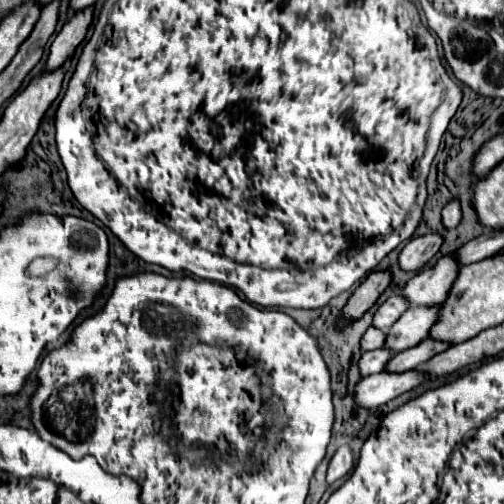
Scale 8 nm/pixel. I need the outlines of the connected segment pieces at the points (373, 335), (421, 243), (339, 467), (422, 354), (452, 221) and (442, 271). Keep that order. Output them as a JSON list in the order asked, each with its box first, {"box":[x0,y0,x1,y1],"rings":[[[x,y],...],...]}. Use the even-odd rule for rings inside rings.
[{"box":[360,329,384,353],"rings":[[[368,329],[364,335],[362,335],[362,339],[360,339],[360,351],[364,353],[364,351],[372,351],[372,349],[380,349],[382,347],[382,343],[384,343],[384,333],[380,333],[378,329]]]},{"box":[398,235,440,271],"rings":[[[422,235],[410,239],[398,255],[398,265],[402,271],[420,271],[440,249],[440,235]]]},{"box":[326,445,354,485],"rings":[[[348,445],[340,447],[340,449],[334,453],[334,457],[330,459],[330,467],[328,467],[328,473],[326,473],[326,483],[332,485],[334,481],[338,481],[338,479],[342,479],[344,475],[348,475],[350,469],[352,469],[352,465],[354,465],[354,459],[352,459],[350,447],[348,447]]]},{"box":[384,339,450,373],"rings":[[[424,339],[420,345],[404,351],[404,353],[396,353],[396,357],[392,357],[384,371],[388,373],[404,373],[404,371],[412,371],[420,365],[424,365],[428,359],[432,359],[436,353],[442,353],[444,349],[448,349],[450,345],[440,343],[440,341],[432,341],[432,339]]]},{"box":[442,201,460,229],"rings":[[[450,201],[442,209],[442,225],[444,229],[454,229],[458,223],[460,223],[460,205],[458,201]]]},{"box":[400,255,460,307],"rings":[[[454,255],[438,259],[438,263],[432,269],[422,269],[416,273],[400,291],[400,297],[408,301],[408,305],[424,305],[434,307],[436,303],[442,303],[444,297],[448,297],[448,289],[452,287],[452,281],[456,279],[456,273],[460,267],[456,261],[452,261]]]}]

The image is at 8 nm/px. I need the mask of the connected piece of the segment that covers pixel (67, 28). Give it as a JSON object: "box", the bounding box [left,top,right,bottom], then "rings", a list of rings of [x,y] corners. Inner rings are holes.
{"box":[46,7,92,71],"rings":[[[92,7],[76,13],[62,27],[62,31],[58,33],[58,37],[54,39],[54,43],[50,47],[50,55],[48,55],[48,61],[46,61],[46,71],[60,69],[74,55],[74,49],[86,37],[86,31],[88,31],[90,23],[92,23]]]}

